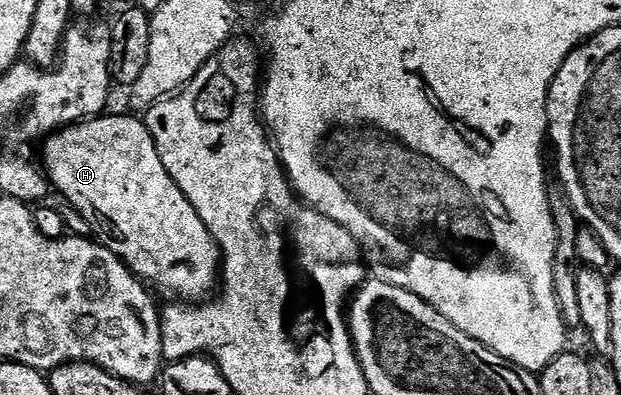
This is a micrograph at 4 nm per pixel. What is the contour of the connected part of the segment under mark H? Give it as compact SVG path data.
M108 116L68 125L43 142L42 168L51 188L55 192L57 189L64 196L63 200L86 219L91 236L119 257L141 281L149 286L156 285L157 294L160 292L168 297L164 299L176 303L203 302L217 288L218 274L222 269L220 249L208 231L208 224L202 223L200 213L194 211L190 199L186 199L178 183L170 179L168 166L158 155L158 147L147 124L141 118L139 121L136 117Z

